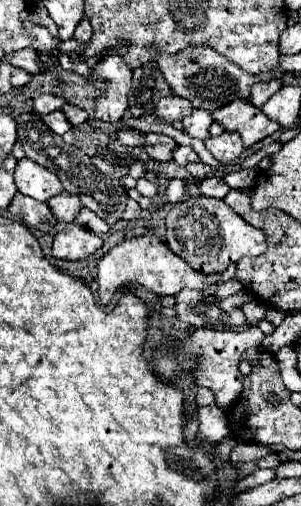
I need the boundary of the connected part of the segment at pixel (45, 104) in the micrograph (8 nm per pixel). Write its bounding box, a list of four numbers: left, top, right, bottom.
[33,93,65,115]

